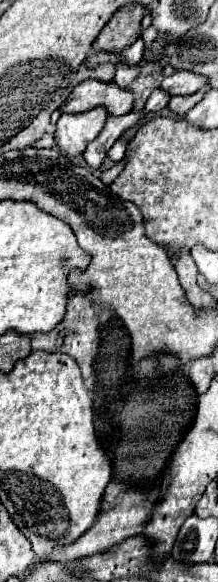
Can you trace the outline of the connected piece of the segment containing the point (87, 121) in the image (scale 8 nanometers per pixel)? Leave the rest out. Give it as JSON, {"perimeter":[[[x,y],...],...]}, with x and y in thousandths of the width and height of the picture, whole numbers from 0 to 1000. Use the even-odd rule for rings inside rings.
{"perimeter":[[[436,184],[390,194],[289,194],[252,211],[252,249],[298,270],[381,266],[390,253],[463,229],[491,208],[472,184]]]}

